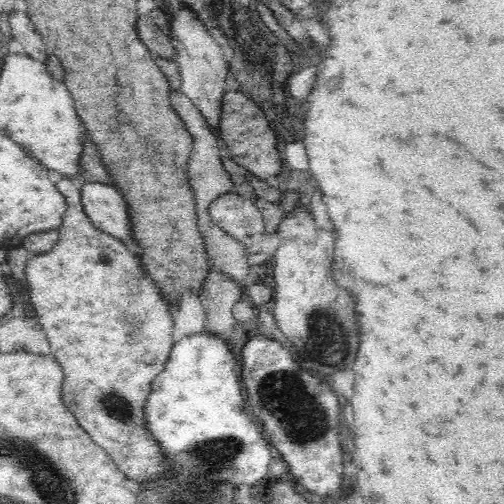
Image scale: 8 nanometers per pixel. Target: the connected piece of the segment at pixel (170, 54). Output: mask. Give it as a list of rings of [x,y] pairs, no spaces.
[[[149,15],[139,16],[137,29],[141,41],[149,48],[155,57],[162,57],[169,61],[176,61],[177,50],[173,45],[170,35],[166,35],[163,30],[154,22]]]

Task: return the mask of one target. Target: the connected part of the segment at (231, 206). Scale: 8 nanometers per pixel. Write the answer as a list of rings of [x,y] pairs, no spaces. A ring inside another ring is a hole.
[[[236,190],[226,192],[222,196],[216,197],[214,202],[210,204],[209,215],[216,229],[224,231],[234,241],[244,245],[246,254],[250,255],[262,250],[262,241],[266,237],[265,223],[260,210],[255,205],[255,201],[246,199],[246,197],[237,193]]]

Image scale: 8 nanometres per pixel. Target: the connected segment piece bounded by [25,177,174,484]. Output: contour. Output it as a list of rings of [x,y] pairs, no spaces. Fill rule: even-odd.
[[[58,178],[55,185],[65,196],[67,209],[58,230],[58,242],[52,250],[30,256],[26,263],[29,301],[36,311],[38,324],[48,338],[52,355],[66,376],[63,403],[79,420],[80,426],[94,438],[94,443],[112,457],[118,471],[140,484],[152,482],[166,476],[164,472],[170,470],[170,460],[164,456],[160,443],[148,430],[145,404],[152,390],[152,380],[156,374],[164,371],[174,344],[171,306],[153,277],[145,271],[140,257],[130,252],[120,239],[93,225],[85,213],[81,189],[74,184],[74,180]],[[92,238],[100,241],[97,247],[90,244]]]

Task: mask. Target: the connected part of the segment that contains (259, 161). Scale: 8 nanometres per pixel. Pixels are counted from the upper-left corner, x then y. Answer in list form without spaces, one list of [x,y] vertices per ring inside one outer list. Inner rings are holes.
[[[238,90],[226,91],[221,103],[222,118],[219,134],[233,154],[232,159],[242,166],[244,171],[250,171],[262,180],[268,176],[276,176],[282,168],[282,160],[276,148],[276,134],[264,111]]]

